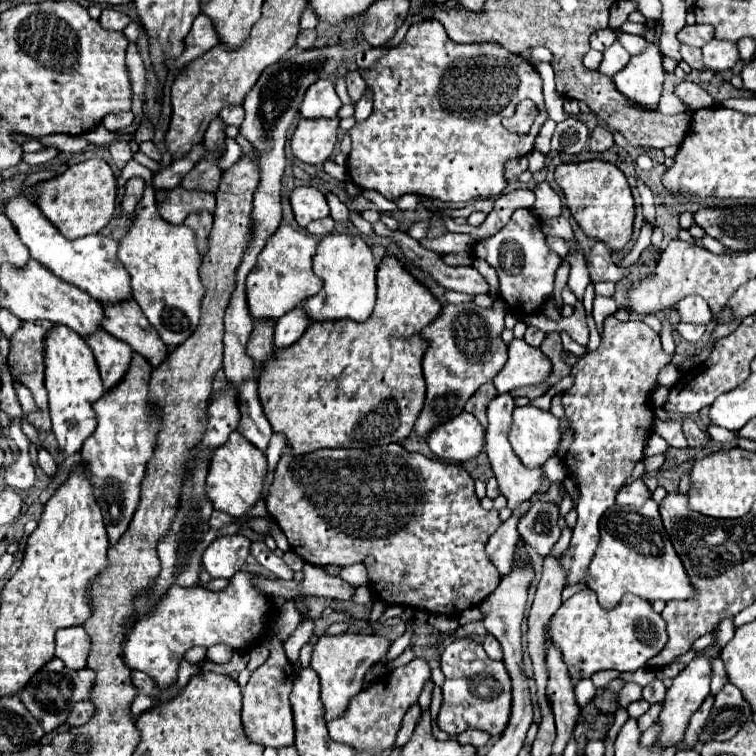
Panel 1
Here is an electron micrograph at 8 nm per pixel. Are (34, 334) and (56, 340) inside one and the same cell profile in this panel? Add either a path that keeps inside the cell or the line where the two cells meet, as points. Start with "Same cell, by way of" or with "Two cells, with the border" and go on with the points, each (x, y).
Two cells, with the border (50, 420), (50, 411), (48, 408), (48, 393), (44, 384), (44, 352), (46, 336), (51, 332), (51, 329), (56, 324)

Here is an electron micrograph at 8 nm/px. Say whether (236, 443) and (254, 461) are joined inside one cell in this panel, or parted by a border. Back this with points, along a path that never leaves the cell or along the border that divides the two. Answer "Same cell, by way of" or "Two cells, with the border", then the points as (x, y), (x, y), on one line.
Same cell, by way of (243, 453)

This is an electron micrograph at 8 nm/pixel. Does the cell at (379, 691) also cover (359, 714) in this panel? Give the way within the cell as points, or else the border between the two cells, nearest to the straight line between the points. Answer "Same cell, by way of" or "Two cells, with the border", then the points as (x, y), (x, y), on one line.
Same cell, by way of (366, 721)

